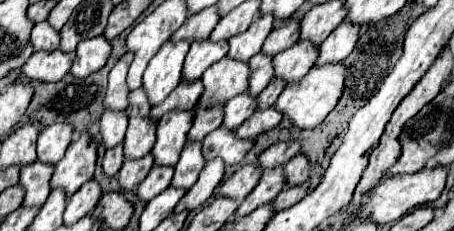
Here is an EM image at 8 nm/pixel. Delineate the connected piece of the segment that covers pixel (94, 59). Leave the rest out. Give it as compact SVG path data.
M104 35L86 39L76 47L76 59L70 73L74 77L88 77L106 65L110 53L112 45Z

